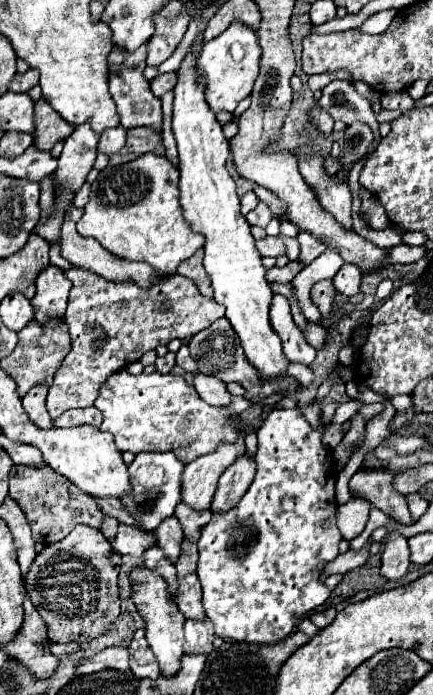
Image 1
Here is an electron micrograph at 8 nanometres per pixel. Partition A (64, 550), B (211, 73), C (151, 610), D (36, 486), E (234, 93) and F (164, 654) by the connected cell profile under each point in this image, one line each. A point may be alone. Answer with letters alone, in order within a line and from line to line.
A
B E
C F
D

